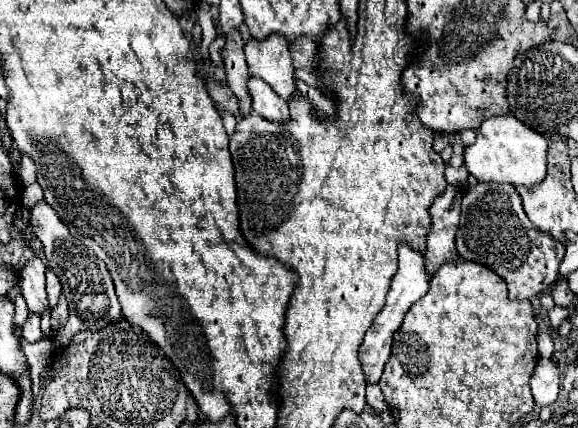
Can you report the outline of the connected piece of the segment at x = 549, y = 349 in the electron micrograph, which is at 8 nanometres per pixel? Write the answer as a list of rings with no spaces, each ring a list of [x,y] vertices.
[[[536,316],[536,322],[540,326],[540,332],[538,332],[538,352],[542,358],[552,358],[552,352],[554,352],[554,342],[552,342],[552,336],[550,336],[550,330],[544,328],[544,320]]]

